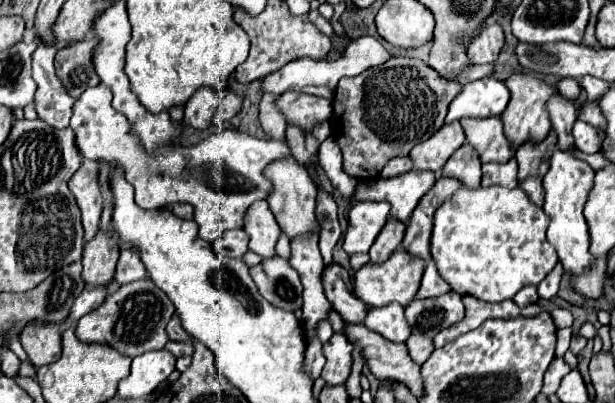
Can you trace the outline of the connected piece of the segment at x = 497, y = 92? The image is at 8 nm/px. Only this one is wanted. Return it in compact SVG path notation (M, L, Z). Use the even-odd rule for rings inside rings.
M493 76L467 82L461 94L449 104L445 122L461 118L491 118L499 116L509 102L509 90L505 84Z

